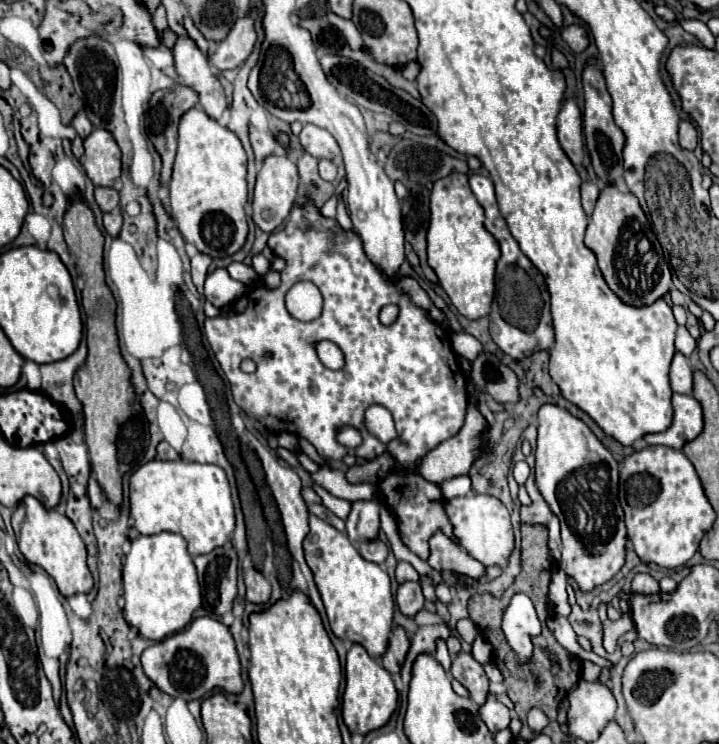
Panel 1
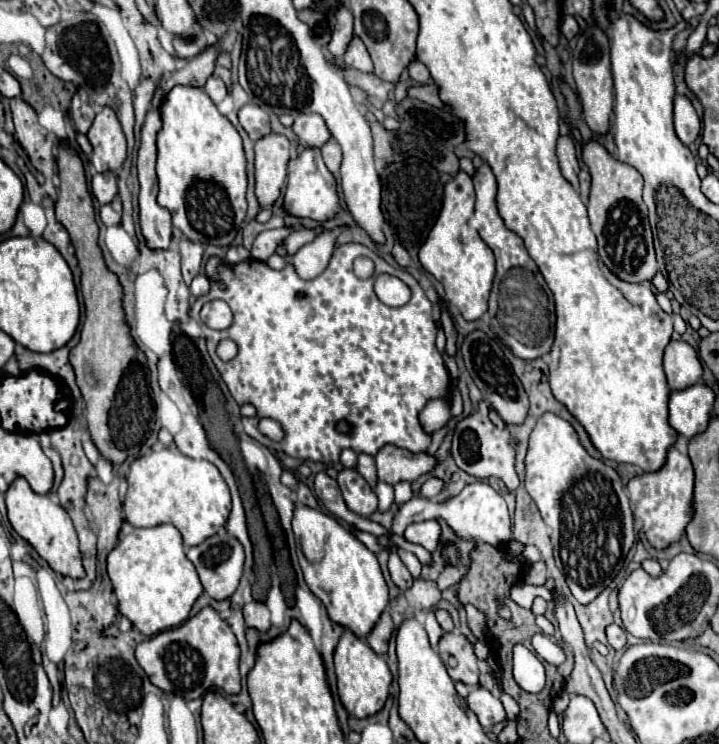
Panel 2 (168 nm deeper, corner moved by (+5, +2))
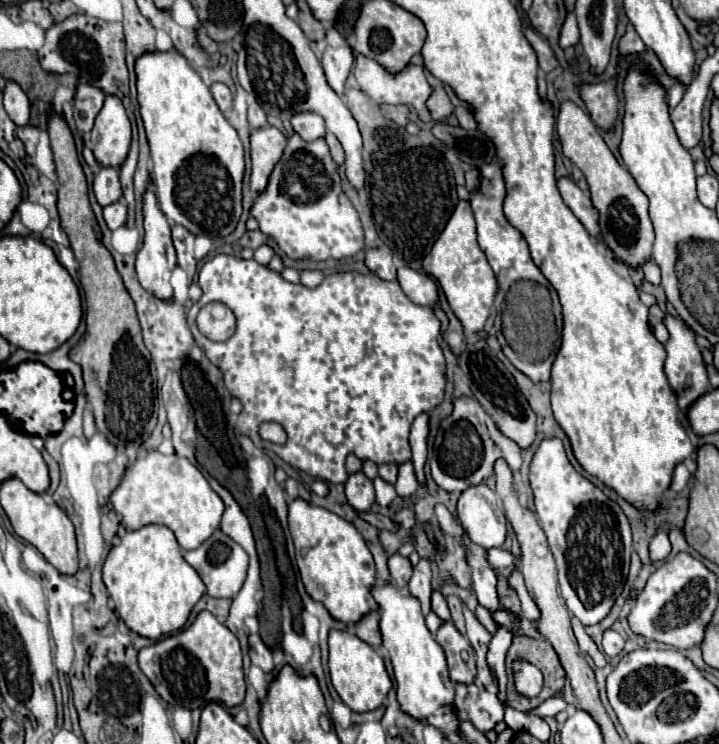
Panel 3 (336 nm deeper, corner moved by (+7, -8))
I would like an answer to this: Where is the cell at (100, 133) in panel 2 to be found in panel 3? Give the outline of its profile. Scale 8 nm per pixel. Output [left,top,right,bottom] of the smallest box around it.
[91,97,131,167]

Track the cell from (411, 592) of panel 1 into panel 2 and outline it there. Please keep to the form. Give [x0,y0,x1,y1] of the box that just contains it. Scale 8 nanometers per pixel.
[389,544,413,591]

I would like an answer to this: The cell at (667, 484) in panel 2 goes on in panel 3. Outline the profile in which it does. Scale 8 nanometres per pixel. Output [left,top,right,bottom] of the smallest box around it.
[671,463,691,493]

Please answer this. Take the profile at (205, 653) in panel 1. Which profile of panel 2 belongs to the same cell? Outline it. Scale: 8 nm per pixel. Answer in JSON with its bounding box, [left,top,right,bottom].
[135,607,241,701]

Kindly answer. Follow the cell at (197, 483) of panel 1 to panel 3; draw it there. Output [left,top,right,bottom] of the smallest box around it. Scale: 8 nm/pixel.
[111,451,225,549]

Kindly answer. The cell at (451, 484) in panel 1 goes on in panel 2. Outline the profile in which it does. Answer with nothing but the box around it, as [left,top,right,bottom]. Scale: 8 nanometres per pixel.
[421,479,443,499]

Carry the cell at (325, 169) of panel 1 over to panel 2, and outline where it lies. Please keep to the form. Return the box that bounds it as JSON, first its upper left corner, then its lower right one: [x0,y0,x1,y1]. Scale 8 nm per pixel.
[321,137,341,175]

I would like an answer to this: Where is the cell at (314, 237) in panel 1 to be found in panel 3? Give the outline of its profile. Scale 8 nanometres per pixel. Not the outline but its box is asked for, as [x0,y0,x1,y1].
[187,255,445,483]

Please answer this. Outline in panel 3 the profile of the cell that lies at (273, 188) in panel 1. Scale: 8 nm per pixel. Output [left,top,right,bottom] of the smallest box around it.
[251,127,287,195]

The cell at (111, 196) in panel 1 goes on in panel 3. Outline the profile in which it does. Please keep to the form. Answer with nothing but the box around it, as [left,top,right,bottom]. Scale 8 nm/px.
[93,167,123,207]

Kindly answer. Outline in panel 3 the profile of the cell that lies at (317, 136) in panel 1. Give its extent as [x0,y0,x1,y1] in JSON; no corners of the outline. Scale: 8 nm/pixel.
[291,113,325,141]

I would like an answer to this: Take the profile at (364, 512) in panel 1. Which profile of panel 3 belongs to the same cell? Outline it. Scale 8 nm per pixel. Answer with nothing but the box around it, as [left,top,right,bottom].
[345,471,375,513]

